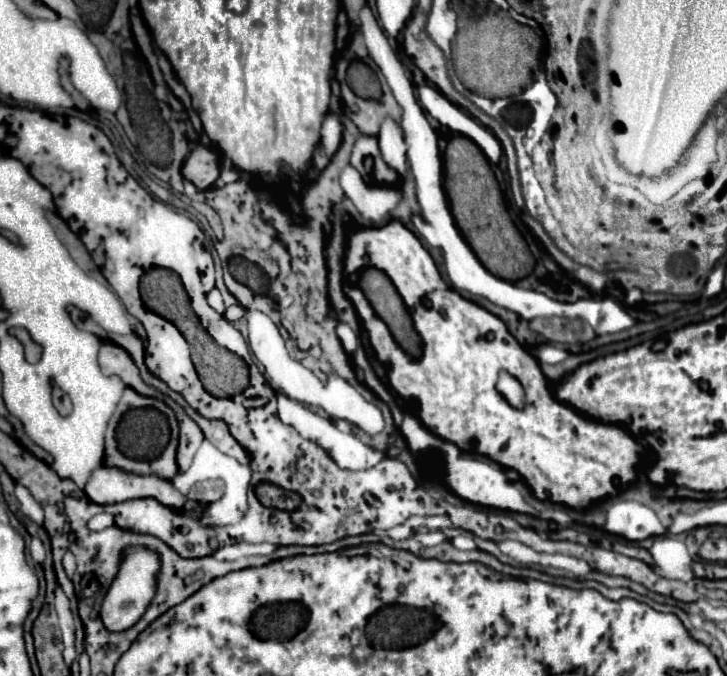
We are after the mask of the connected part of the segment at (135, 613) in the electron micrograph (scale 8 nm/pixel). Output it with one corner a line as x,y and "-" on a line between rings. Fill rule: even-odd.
127,547
127,551
123,551
123,563
119,565
119,571
117,571
113,583
111,583
107,595
103,597
103,605
101,605
101,613
99,613
103,625
109,631
125,631
141,619
141,615
149,607
151,599
155,597
159,563
161,563
159,553
151,551
149,547

